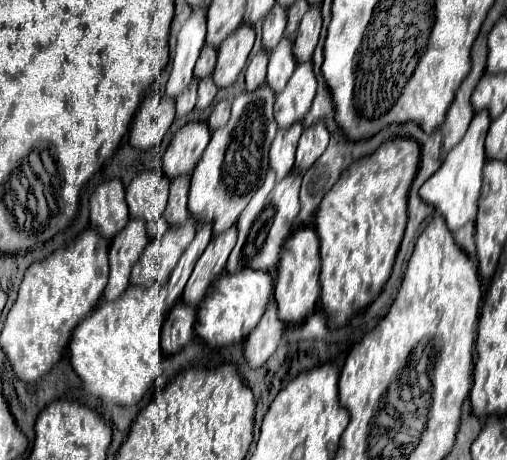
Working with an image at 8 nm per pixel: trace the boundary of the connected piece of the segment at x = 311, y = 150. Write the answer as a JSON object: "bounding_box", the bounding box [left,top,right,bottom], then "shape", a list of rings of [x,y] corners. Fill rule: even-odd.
{"bounding_box":[295,119,329,173],"shape":[[[323,119],[315,121],[311,127],[305,127],[299,139],[299,147],[297,147],[295,169],[299,173],[305,173],[315,163],[315,159],[321,157],[327,143],[329,143],[329,131]]]}

